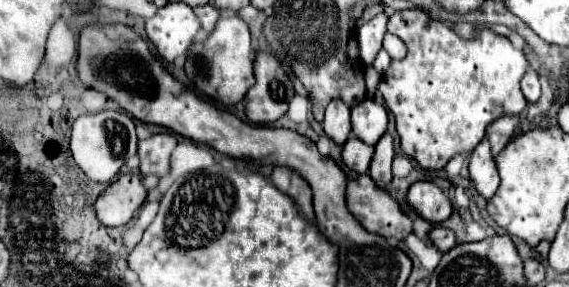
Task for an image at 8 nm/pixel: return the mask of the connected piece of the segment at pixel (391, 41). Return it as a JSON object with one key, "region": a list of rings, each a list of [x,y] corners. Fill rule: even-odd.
{"region":[[[386,33],[386,37],[384,37],[384,49],[388,51],[388,55],[392,59],[402,59],[402,55],[406,55],[404,43],[396,35],[392,35],[392,33]]]}

